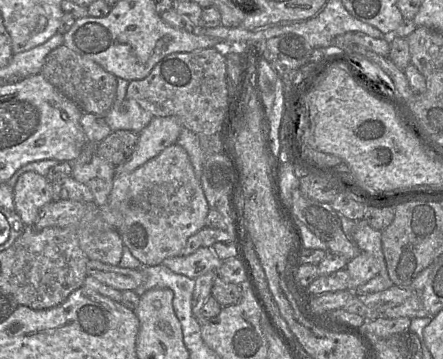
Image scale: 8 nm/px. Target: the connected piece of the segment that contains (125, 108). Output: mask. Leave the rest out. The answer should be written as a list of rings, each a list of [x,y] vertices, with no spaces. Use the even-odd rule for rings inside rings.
[[[117,78],[116,98],[105,115],[112,131],[128,130],[139,134],[153,119],[153,115],[140,107],[133,99],[127,98],[129,81]]]

